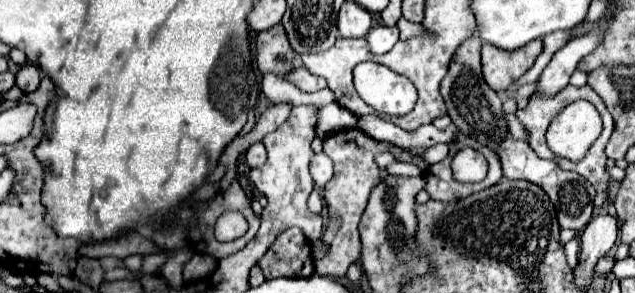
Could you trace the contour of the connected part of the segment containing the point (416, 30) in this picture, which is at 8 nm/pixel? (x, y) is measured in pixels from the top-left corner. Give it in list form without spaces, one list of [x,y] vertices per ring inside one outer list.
[[[401,19],[401,21],[397,23],[397,27],[399,27],[399,31],[401,31],[401,39],[403,39],[403,41],[407,41],[407,37],[419,37],[419,35],[425,33],[425,27],[423,27],[423,25],[409,23],[409,21],[405,21],[405,19]]]

